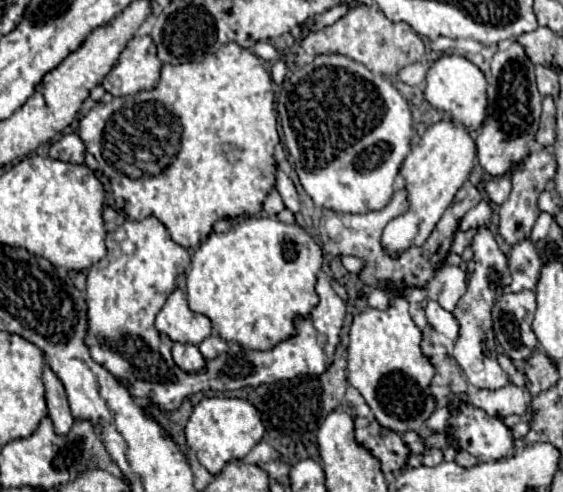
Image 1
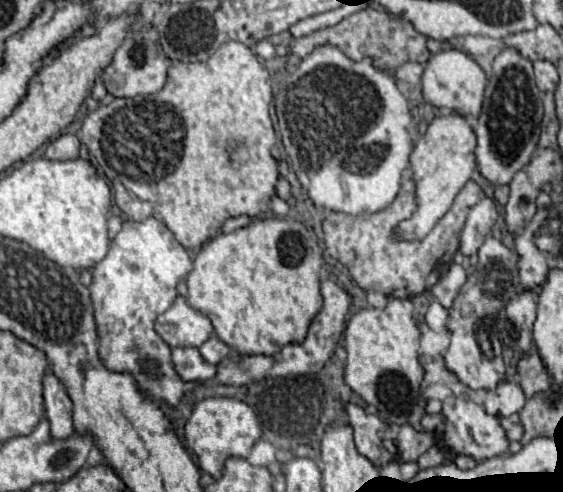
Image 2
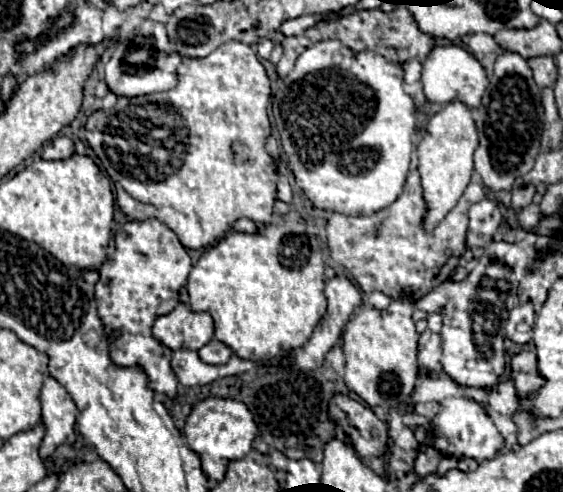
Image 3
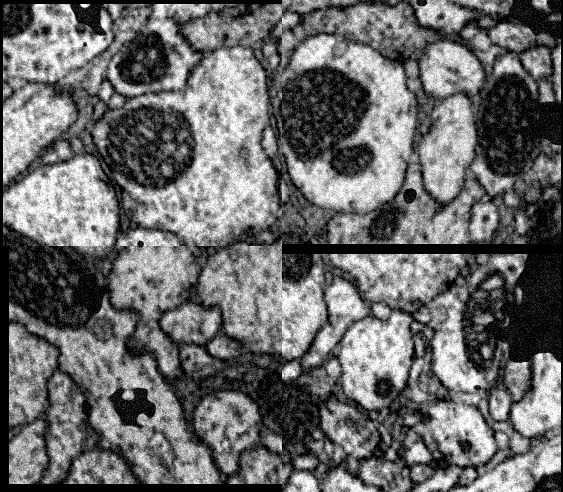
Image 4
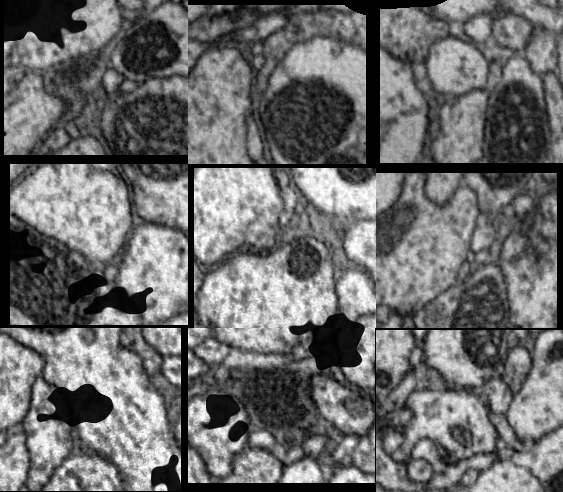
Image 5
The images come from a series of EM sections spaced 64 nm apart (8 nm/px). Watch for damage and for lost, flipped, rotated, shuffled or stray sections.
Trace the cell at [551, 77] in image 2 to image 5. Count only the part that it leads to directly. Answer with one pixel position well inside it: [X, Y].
[542, 52]

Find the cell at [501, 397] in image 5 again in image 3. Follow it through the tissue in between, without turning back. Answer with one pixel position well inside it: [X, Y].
[503, 399]

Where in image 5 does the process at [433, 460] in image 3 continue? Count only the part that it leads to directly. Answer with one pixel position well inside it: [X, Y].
[418, 470]

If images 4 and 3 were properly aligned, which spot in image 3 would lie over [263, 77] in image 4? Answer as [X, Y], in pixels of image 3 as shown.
[260, 74]

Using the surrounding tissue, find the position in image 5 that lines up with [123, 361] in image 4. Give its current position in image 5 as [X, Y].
[107, 368]

